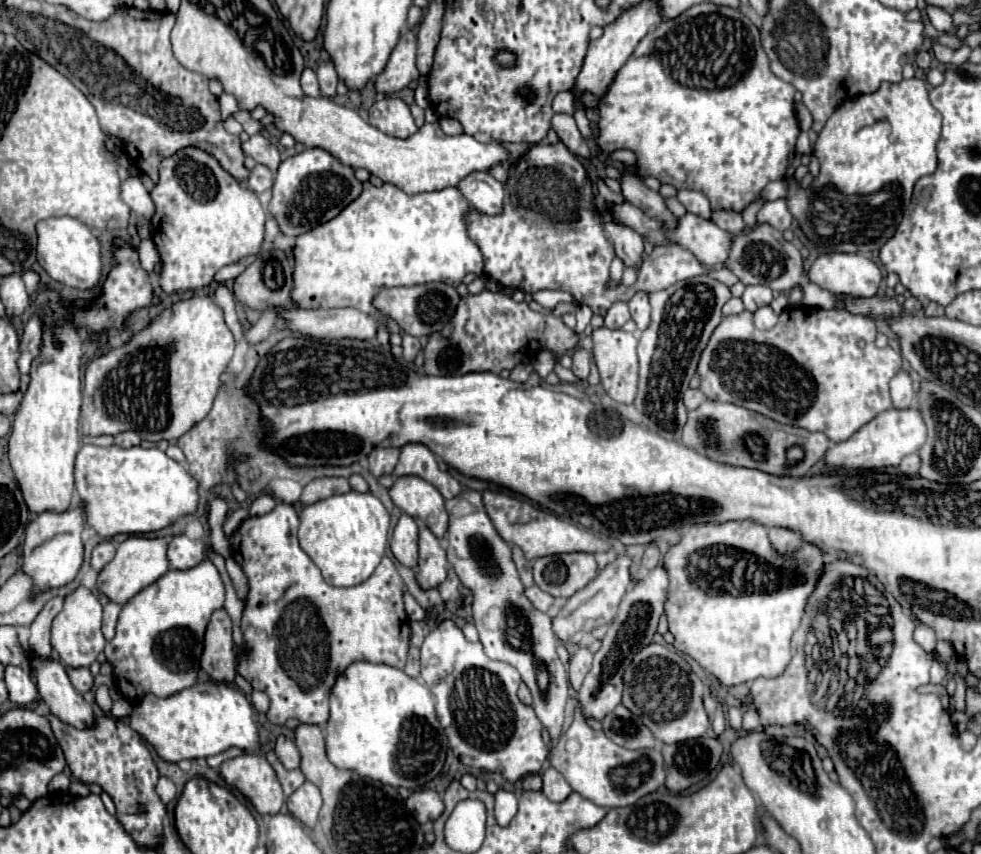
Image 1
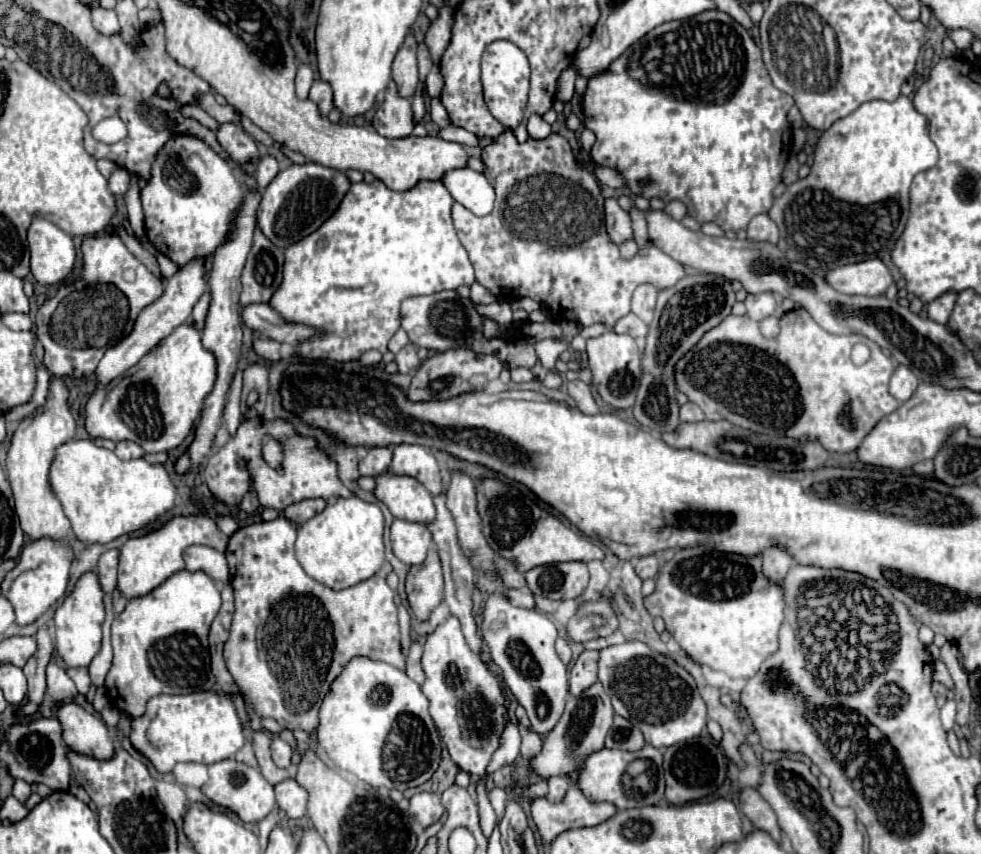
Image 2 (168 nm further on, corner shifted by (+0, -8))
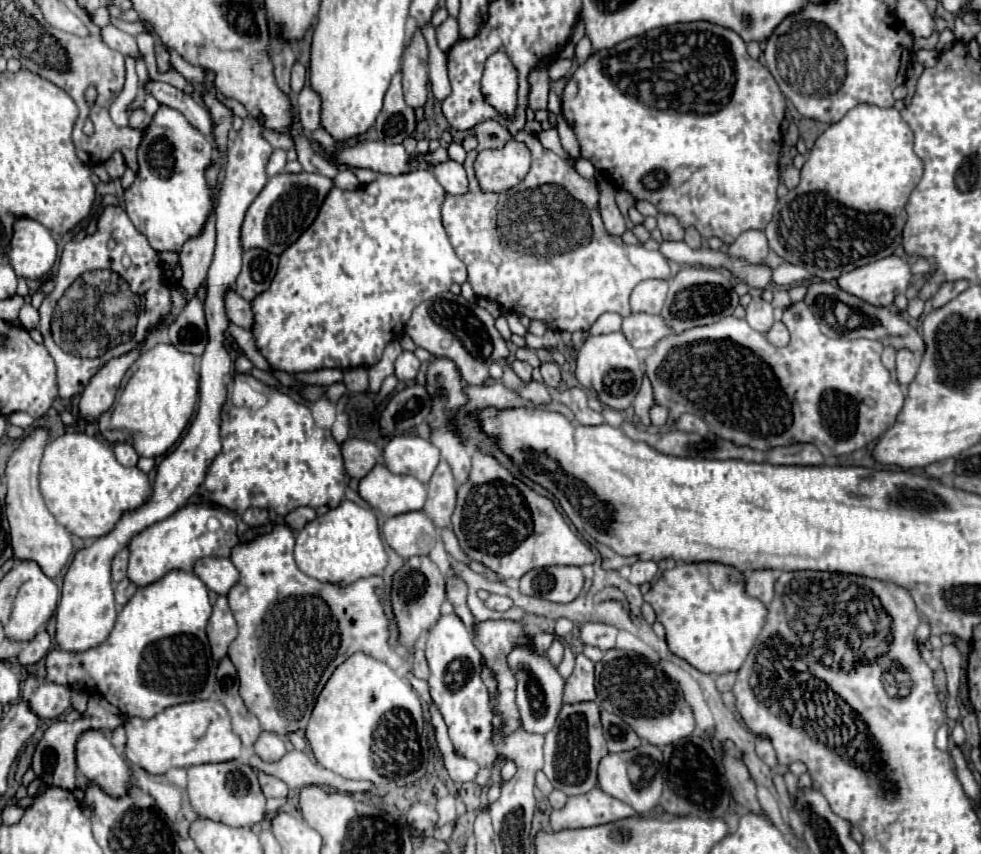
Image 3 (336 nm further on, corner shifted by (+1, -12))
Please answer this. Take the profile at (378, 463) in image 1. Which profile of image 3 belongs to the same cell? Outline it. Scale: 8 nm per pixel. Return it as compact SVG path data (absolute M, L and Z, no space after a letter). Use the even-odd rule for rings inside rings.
M352 437L342 445L342 457L348 475L354 479L362 479L370 473L374 465L378 465L382 451L370 441Z

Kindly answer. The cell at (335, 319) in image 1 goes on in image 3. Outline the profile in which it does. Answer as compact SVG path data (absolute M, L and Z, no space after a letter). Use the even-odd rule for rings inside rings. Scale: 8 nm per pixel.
M236 291L226 293L226 313L234 325L238 325L242 329L252 329L252 325L254 325L252 305L246 303L246 299L242 299Z

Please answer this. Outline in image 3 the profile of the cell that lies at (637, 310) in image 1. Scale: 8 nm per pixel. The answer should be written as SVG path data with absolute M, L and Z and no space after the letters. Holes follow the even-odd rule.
M648 279L648 281L638 283L638 287L630 295L632 313L658 315L664 305L666 291L668 291L668 283L660 279Z

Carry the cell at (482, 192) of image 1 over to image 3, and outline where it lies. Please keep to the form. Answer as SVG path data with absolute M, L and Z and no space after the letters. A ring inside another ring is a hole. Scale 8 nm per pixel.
M446 161L434 167L434 175L438 183L446 189L450 195L466 195L468 191L468 177L466 171L460 163L456 161Z

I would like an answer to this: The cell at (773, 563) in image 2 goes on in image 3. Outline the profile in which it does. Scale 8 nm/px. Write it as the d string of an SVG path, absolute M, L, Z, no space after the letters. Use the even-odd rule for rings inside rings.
M756 569L746 579L746 593L764 601L766 605L774 597L774 585L776 585L776 571L772 569Z

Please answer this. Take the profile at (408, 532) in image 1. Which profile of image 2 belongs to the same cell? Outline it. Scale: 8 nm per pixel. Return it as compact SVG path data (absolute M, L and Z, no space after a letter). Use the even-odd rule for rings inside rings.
M395 519L391 523L391 543L393 543L393 553L405 565L423 563L427 551L433 547L431 533L423 523L401 521L401 519Z

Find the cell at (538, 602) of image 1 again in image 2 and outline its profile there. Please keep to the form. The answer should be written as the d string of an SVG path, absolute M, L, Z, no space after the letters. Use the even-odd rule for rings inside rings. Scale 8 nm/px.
M527 587L525 589L509 589L505 595L511 601L511 605L515 605L515 607L527 607L527 609L535 607L533 593Z

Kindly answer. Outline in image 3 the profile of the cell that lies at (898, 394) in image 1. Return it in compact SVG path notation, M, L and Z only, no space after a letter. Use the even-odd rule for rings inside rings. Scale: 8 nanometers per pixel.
M902 349L896 353L896 377L902 387L908 387L918 373L918 359L914 353Z

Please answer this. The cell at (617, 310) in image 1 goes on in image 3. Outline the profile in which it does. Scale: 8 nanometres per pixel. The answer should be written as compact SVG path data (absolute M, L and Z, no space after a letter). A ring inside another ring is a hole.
M632 313L622 321L622 333L636 349L652 349L658 339L664 339L670 329L658 315L646 315L646 313Z

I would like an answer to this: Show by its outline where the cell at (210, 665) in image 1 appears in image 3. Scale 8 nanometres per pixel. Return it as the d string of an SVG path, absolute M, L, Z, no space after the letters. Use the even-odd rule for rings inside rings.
M220 595L214 603L214 611L212 617L208 621L206 627L208 639L210 639L210 649L212 649L212 657L216 663L220 663L226 653L230 643L236 639L238 635L238 627L236 627L236 619L228 607L228 599L226 595Z

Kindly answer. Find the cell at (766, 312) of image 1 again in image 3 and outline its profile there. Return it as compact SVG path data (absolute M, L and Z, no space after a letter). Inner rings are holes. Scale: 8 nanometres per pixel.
M774 323L774 325L772 325L772 329L766 333L766 339L768 339L772 345L776 345L776 347L786 345L786 343L788 343L788 339L790 339L786 325L784 325L784 323Z

